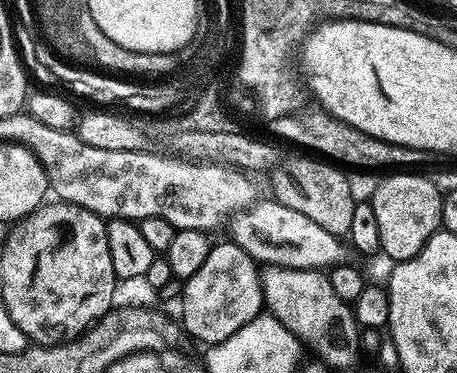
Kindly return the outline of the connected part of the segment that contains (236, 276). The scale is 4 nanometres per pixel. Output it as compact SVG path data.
M234 242L226 243L214 243L210 247L207 258L203 261L203 266L200 266L195 274L191 274L189 279L184 281L185 289L181 292L181 314L179 313L181 327L190 337L193 335L195 339L202 340L205 346L223 342L227 338L231 338L231 334L243 330L243 326L247 326L247 322L262 315L265 303L264 292L261 289L262 269L259 264L239 245Z

